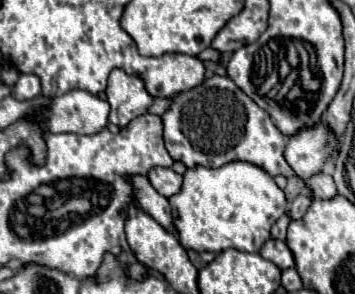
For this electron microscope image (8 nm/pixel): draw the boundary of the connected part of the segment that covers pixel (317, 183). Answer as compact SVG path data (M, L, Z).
M321 172L317 176L311 176L309 178L309 186L313 190L313 196L321 198L321 200L331 200L337 194L333 178L329 174L325 174L325 172Z

